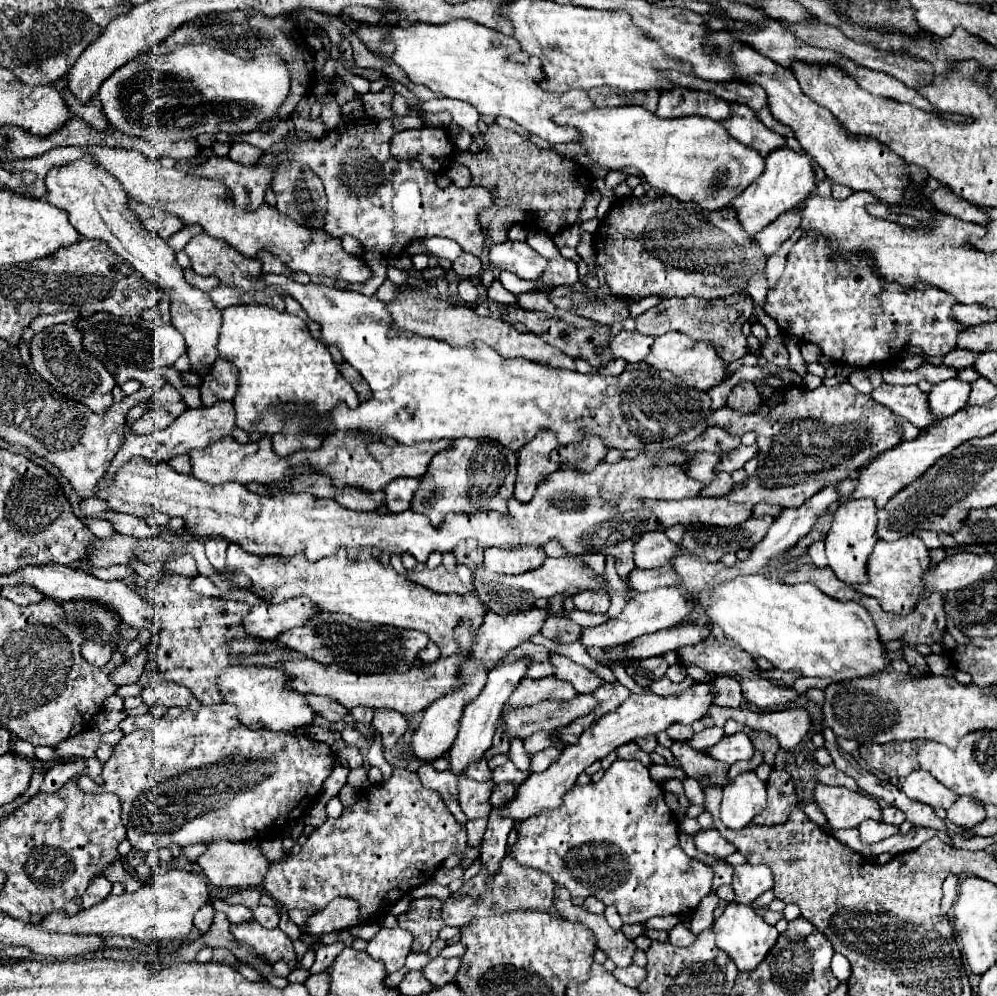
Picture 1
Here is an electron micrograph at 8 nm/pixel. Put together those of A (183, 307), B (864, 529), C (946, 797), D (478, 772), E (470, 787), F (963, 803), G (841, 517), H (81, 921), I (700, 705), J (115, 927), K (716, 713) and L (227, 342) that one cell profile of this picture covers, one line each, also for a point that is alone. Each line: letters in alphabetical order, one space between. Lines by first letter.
A
B G
C
D
E
F
H J
I
K
L

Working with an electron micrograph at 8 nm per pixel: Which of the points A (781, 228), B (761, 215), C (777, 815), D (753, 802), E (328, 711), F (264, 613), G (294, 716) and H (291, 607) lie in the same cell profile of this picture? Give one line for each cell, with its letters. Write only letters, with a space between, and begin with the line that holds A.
A
B
C
D
E
F H
G

